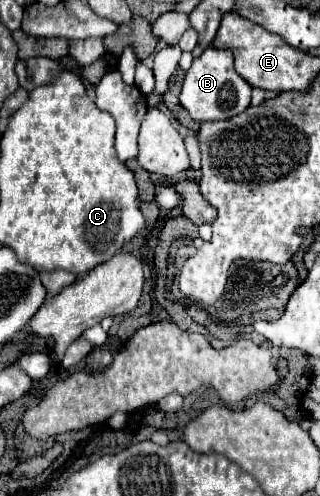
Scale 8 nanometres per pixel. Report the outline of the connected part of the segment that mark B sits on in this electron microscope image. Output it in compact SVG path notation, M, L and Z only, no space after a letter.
M207 47L201 57L193 59L191 69L185 73L179 103L189 111L193 121L225 121L243 113L251 105L251 85L237 75L229 51Z

